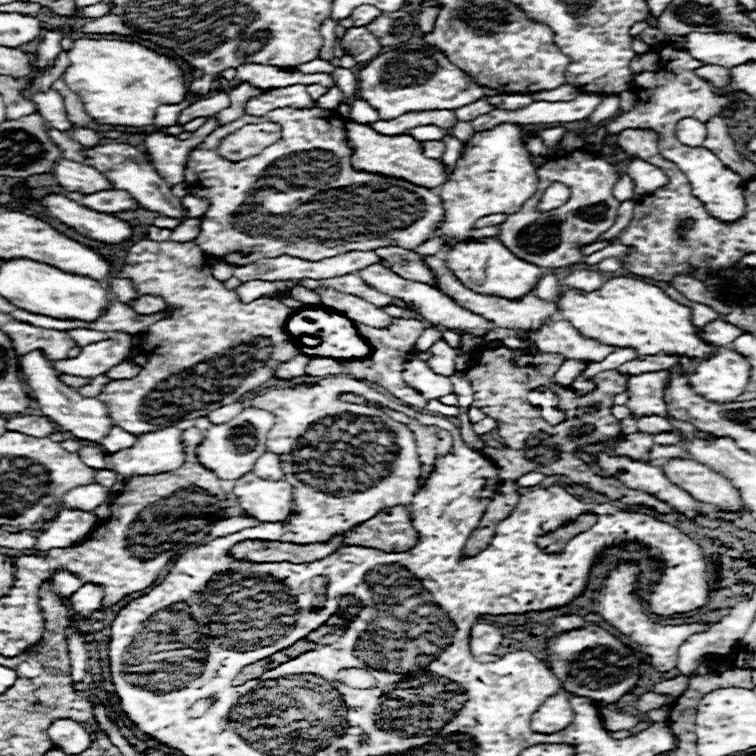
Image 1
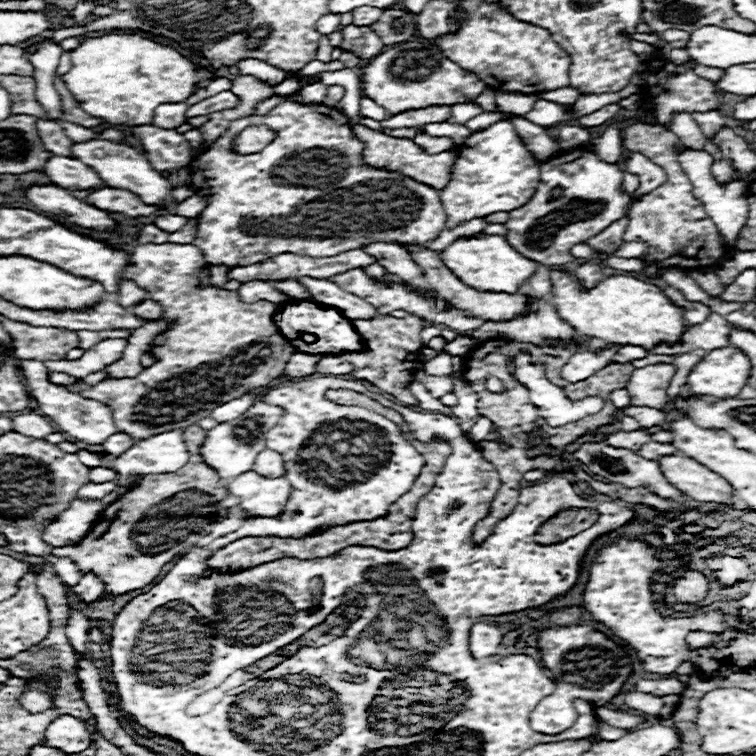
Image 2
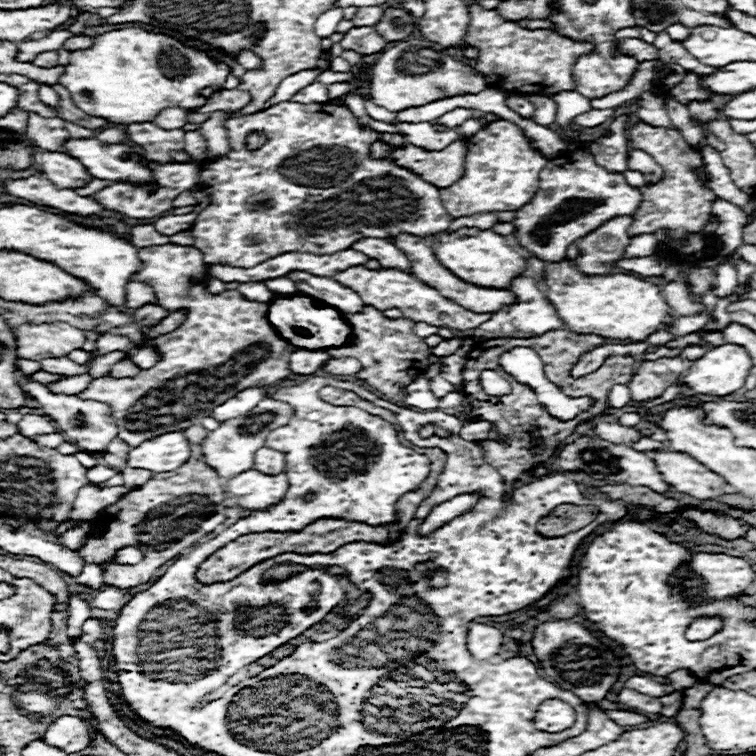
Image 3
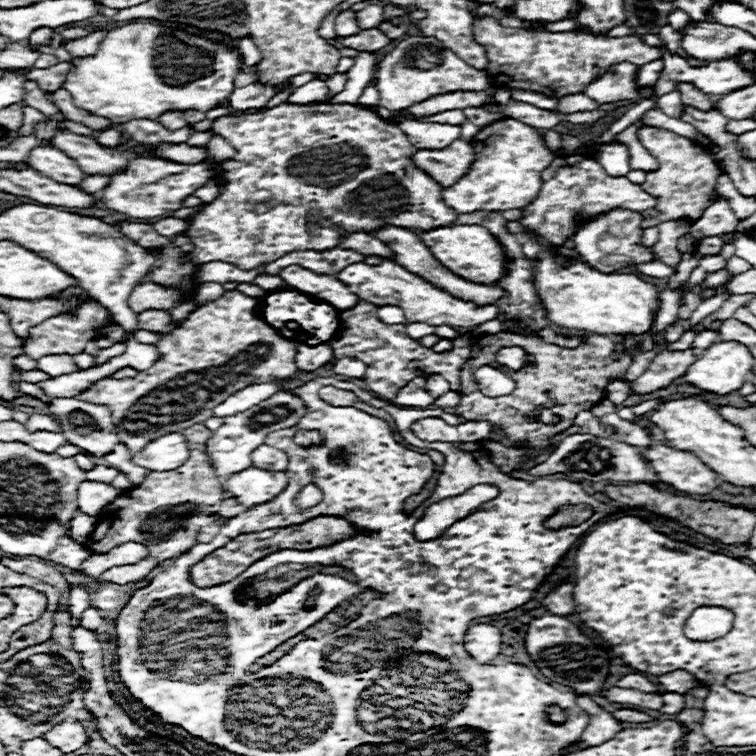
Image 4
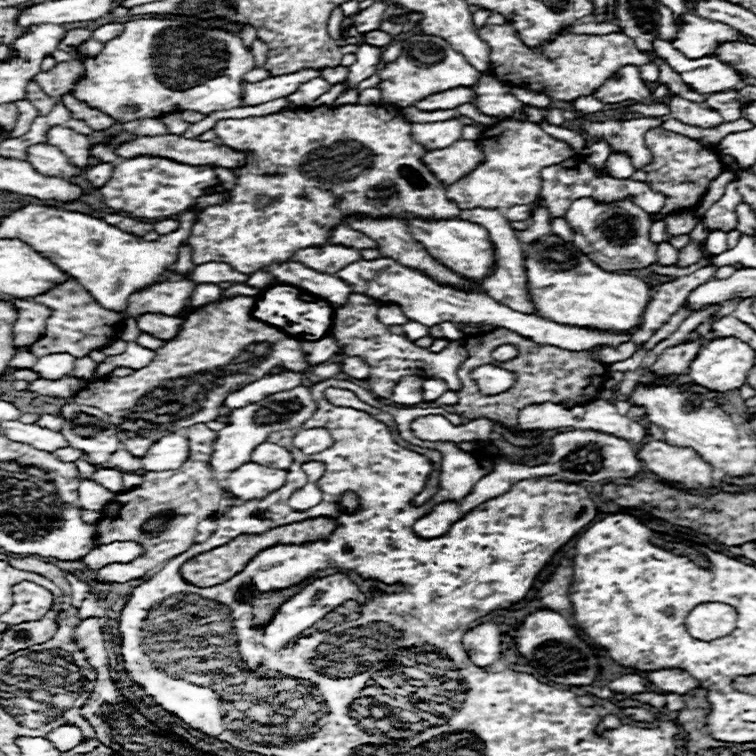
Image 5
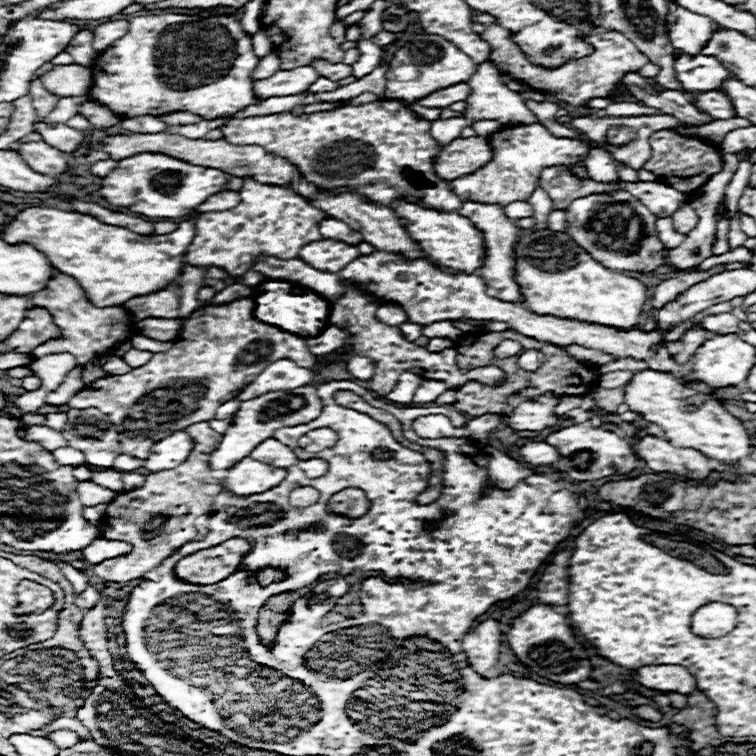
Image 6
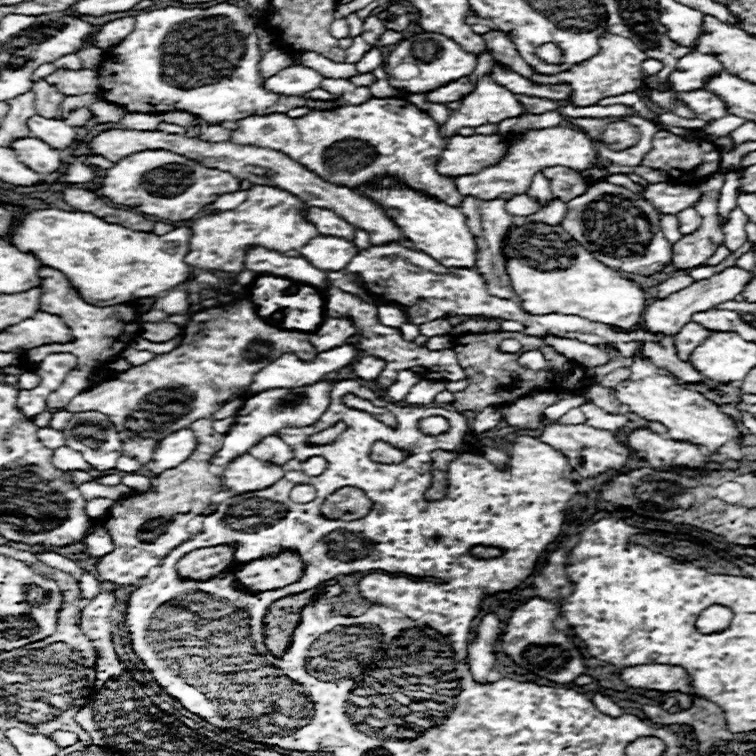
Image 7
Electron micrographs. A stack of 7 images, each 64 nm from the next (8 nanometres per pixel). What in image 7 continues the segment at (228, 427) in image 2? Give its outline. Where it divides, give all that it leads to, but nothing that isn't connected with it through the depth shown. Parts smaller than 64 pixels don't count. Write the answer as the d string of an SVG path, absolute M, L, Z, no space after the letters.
M322 380L312 386L304 386L304 388L290 388L290 390L274 388L274 390L260 392L252 398L246 398L244 406L236 412L236 420L234 420L232 428L224 436L224 444L222 444L220 452L216 452L216 456L214 456L214 464L218 464L218 466L228 464L228 460L234 460L236 456L242 456L244 452L248 452L252 448L252 444L256 444L256 440L262 440L264 436L270 436L272 432L278 434L278 430L282 430L288 424L308 426L308 424L318 422L320 416L330 406L332 384L334 384L332 380Z

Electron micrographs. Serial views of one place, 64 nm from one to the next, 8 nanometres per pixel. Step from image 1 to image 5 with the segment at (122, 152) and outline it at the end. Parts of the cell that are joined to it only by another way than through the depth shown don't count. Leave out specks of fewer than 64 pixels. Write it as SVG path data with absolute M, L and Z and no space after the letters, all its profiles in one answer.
M52 126L46 136L48 136L48 140L46 140L48 144L56 144L56 148L60 148L78 166L90 164L90 148L92 146L84 134L78 134L64 126Z

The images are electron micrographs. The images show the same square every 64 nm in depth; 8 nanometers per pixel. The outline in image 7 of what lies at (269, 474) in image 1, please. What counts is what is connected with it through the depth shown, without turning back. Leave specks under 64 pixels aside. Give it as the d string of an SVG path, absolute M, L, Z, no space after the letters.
M278 436L262 438L256 446L250 448L250 452L252 452L252 456L256 456L260 460L272 460L274 464L280 464L280 466L294 456L292 448Z

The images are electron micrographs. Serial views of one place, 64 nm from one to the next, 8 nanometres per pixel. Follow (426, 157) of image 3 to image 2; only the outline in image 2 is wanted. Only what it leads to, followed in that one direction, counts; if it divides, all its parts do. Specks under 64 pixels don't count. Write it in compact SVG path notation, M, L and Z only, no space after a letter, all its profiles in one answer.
M354 124L352 128L366 142L364 160L368 164L386 166L386 168L402 172L402 174L406 174L406 176L410 176L414 180L420 180L422 184L432 184L432 188L438 188L438 190L444 188L450 182L452 166L456 164L456 160L460 156L458 148L452 148L452 150L446 150L446 152L440 152L440 154L426 154L420 146L416 146L408 138L392 138L392 136L386 136L382 132L374 132L374 130L370 130L366 126L360 126L360 124Z

